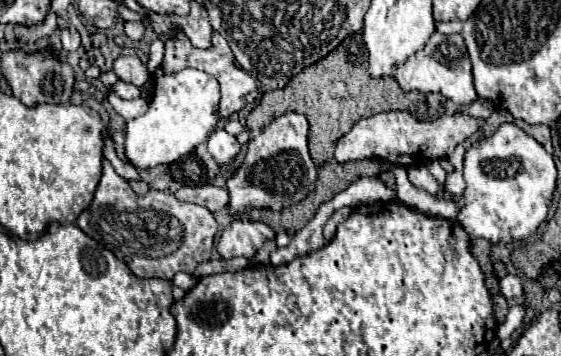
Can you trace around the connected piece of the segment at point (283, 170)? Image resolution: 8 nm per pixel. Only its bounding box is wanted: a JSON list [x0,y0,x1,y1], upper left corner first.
[226,113,317,213]

